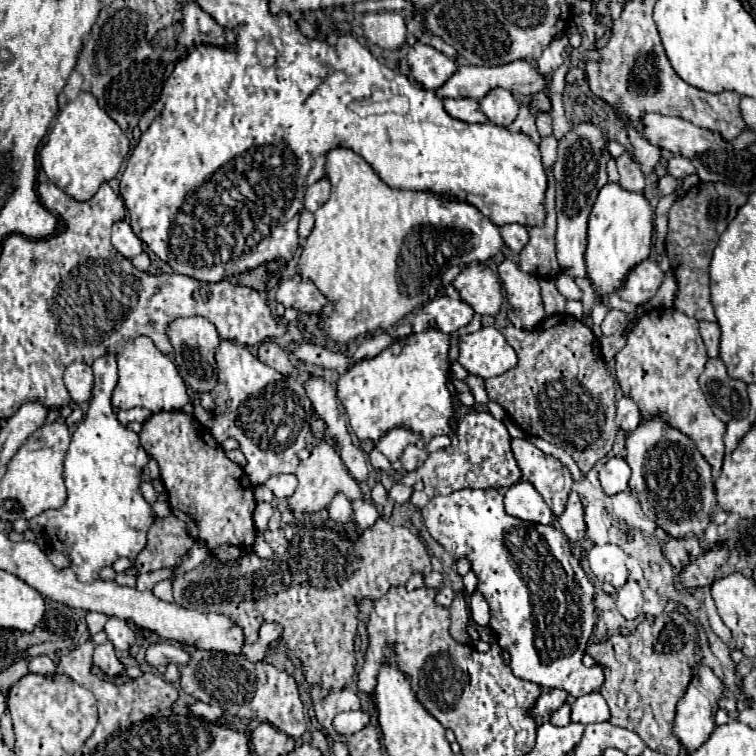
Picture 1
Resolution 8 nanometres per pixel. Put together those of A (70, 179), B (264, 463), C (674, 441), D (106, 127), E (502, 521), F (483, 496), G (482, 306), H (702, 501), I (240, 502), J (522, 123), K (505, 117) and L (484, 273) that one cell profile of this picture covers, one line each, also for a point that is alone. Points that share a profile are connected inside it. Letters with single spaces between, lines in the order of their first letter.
A D
B
C H
E F
G L
I
J
K

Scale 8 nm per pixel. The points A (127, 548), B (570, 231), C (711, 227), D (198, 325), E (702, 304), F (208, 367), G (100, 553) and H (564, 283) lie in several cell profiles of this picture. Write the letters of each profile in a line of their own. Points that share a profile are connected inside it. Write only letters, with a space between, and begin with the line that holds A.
A G
B
C E
D F
H

